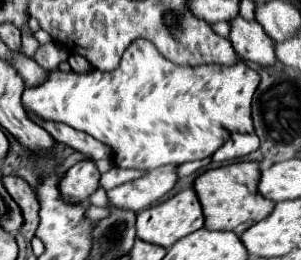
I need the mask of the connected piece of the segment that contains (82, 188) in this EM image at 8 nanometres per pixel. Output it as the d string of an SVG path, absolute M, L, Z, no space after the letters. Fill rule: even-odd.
M91 159L73 165L59 181L61 197L69 205L87 203L97 189L99 189L99 171L95 167L95 161Z

